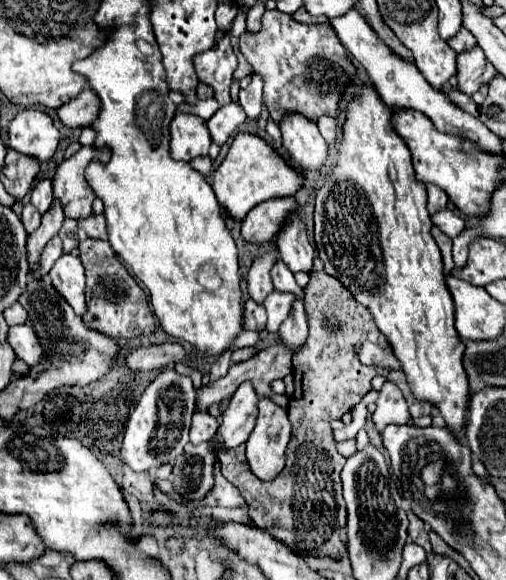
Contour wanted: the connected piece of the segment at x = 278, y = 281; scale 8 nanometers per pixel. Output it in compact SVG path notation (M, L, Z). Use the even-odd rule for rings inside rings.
M279 260L275 266L273 266L273 270L271 270L271 276L273 276L273 286L277 288L277 290L283 290L283 292L291 292L291 294L295 294L295 296L299 298L304 297L304 290L295 282L295 278L293 278L293 272Z

